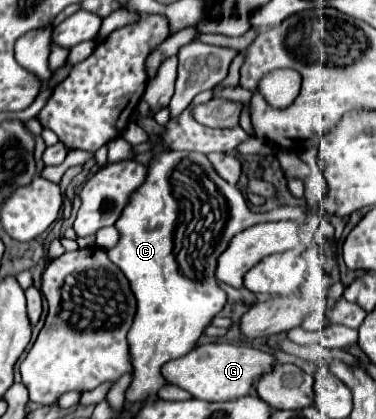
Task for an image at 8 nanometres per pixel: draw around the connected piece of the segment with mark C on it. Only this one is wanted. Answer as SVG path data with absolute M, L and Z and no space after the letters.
M165 151L165 153L157 153L157 155L153 157L153 161L151 161L151 165L149 165L147 181L133 193L129 205L125 207L123 215L119 217L119 221L115 223L115 227L117 227L119 233L121 233L121 241L119 241L113 249L107 251L107 255L119 265L119 269L121 269L121 271L125 273L125 277L129 279L131 289L133 289L133 293L135 293L135 297L137 297L137 317L135 317L135 321L133 321L133 325L131 325L131 331L129 331L129 335L127 335L129 347L131 347L131 355L133 355L133 383L131 383L131 387L129 387L127 393L125 393L127 401L133 403L133 401L143 401L143 399L147 399L147 397L155 397L155 393L157 393L163 385L167 385L167 381L161 377L161 367L163 367L167 361L171 361L171 359L179 359L179 357L187 355L187 353L195 347L197 339L201 337L201 333L205 331L205 327L211 323L211 319L213 319L213 317L223 309L223 305L227 303L227 293L219 287L219 283L217 283L217 279L215 279L215 269L217 269L217 259L219 259L219 255L227 249L227 245L231 243L231 239L233 239L239 231L243 231L243 229L247 229L247 227L251 227L251 225L255 225L255 223L286 220L285 217L287 217L288 220L295 217L294 211L291 208L279 207L268 213L251 213L249 207L247 207L245 197L241 195L241 191L239 191L235 185L229 185L225 179L217 177L217 171L211 167L207 155L203 155L203 153L193 153L193 151Z

